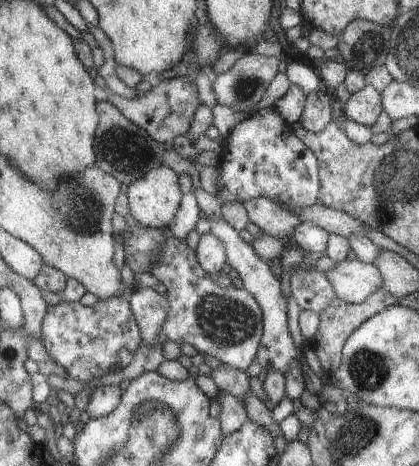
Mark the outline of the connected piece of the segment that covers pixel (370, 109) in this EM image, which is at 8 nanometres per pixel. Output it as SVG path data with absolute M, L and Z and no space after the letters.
M364 85L360 90L351 93L342 110L351 122L369 127L382 114L380 92L373 86Z

